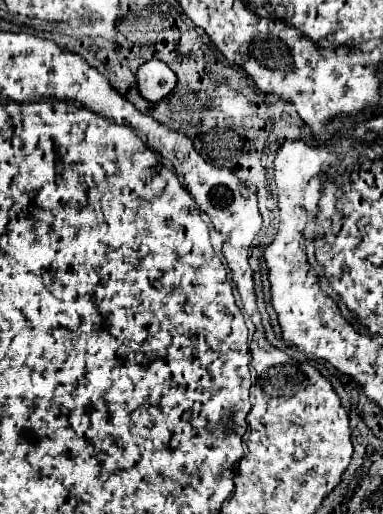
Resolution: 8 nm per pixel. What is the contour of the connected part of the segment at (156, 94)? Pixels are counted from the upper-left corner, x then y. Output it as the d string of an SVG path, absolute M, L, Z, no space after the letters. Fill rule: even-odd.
M149 60L137 70L137 86L143 92L143 98L149 102L159 102L177 84L175 72L161 60Z

